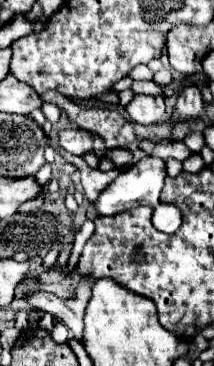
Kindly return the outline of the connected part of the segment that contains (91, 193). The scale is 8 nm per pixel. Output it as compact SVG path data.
M47 136L47 146L58 151L67 160L67 162L80 169L86 199L88 199L88 201L92 201L92 203L98 199L100 191L104 191L104 187L108 187L108 183L112 183L112 179L116 179L116 177L120 175L120 171L118 171L118 169L106 171L106 173L102 173L100 169L90 169L90 167L86 165L86 161L84 161L84 159L65 151L59 144L53 142L49 136Z

